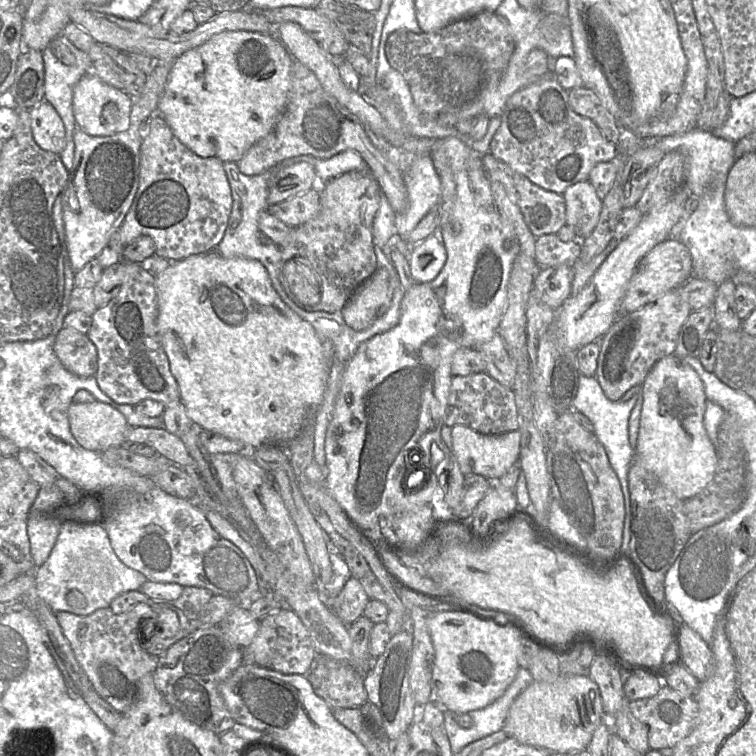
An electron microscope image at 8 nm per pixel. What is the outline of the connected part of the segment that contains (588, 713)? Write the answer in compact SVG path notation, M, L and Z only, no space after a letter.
M560 674L553 682L534 681L528 686L511 705L503 730L522 744L566 755L587 749L603 714L600 690L588 674Z

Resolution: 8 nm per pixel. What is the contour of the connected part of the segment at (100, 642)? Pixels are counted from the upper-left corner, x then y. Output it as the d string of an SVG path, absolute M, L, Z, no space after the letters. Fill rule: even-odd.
M139 603L120 614L107 607L86 616L65 611L55 612L55 615L95 691L119 713L127 711L136 702L142 677L153 673L158 665L158 656L147 653L138 643L139 623L146 619L147 625L162 638L174 636L179 629L179 619L173 610L147 603Z

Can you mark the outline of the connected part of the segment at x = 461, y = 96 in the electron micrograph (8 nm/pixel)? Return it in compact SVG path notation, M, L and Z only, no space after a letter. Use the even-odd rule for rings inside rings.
M483 11L473 17L455 21L436 32L414 33L412 31L403 31L401 34L398 32L390 39L390 41L386 41L385 46L386 58L392 66L402 74L410 87L411 95L413 97L413 102L417 109L418 115L428 114L434 117L441 126L447 126L448 124L453 124L456 121L462 121L470 117L464 116L464 114L483 101L484 98L498 85L506 72L513 50L514 41L506 22L501 19L496 12L489 11Z

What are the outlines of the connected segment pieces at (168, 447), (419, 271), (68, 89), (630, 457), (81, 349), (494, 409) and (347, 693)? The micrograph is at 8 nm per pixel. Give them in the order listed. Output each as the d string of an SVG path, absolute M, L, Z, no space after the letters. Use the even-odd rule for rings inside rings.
M129 427L126 431L126 444L130 443L147 444L178 466L194 467L195 462L185 444L164 427Z
M434 234L412 245L408 262L413 279L416 282L431 282L443 268L446 258L445 246Z
M66 38L66 46L75 56L76 63L73 66L63 64L52 52L50 46L47 46L42 51L42 57L44 62L44 100L52 105L61 118L66 134L66 145L64 150L60 154L61 161L64 167L69 171L72 168L74 160L74 141L73 133L76 129L76 122L72 110L72 98L73 98L73 87L81 79L81 77L90 72L92 69L93 61L89 57L87 52L84 52L75 47Z
M579 375L579 384L577 394L573 401L573 409L585 415L594 426L594 434L603 445L609 459L609 463L615 471L624 498L624 529L622 535L622 545L620 547L621 557L628 558L628 549L631 539L631 505L630 493L628 488L628 471L634 460L634 450L629 444L628 423L629 416L637 401L637 395L627 401L610 401L604 394L598 380L595 376Z
M62 328L54 342L53 350L66 370L79 377L95 377L97 350L86 334L72 328Z
M487 372L456 375L451 378L444 422L452 427L465 425L484 434L502 434L519 429L519 417L512 388L506 387Z
M318 654L306 676L332 710L356 708L368 701L364 677L348 662Z

